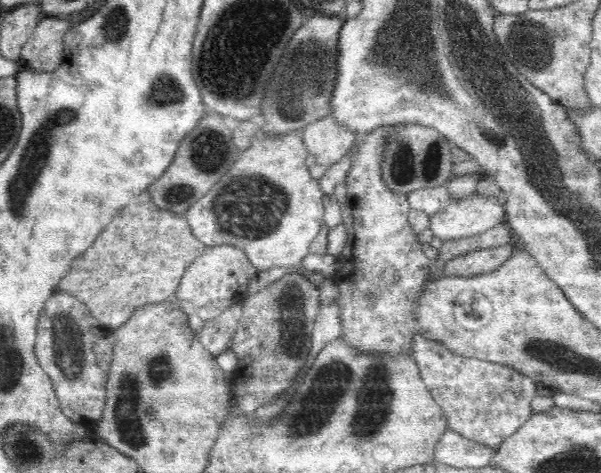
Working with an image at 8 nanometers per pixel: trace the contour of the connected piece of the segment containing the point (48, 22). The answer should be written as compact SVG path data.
M43 16L24 43L20 58L38 73L59 72L65 67L64 37L72 25L58 16Z

